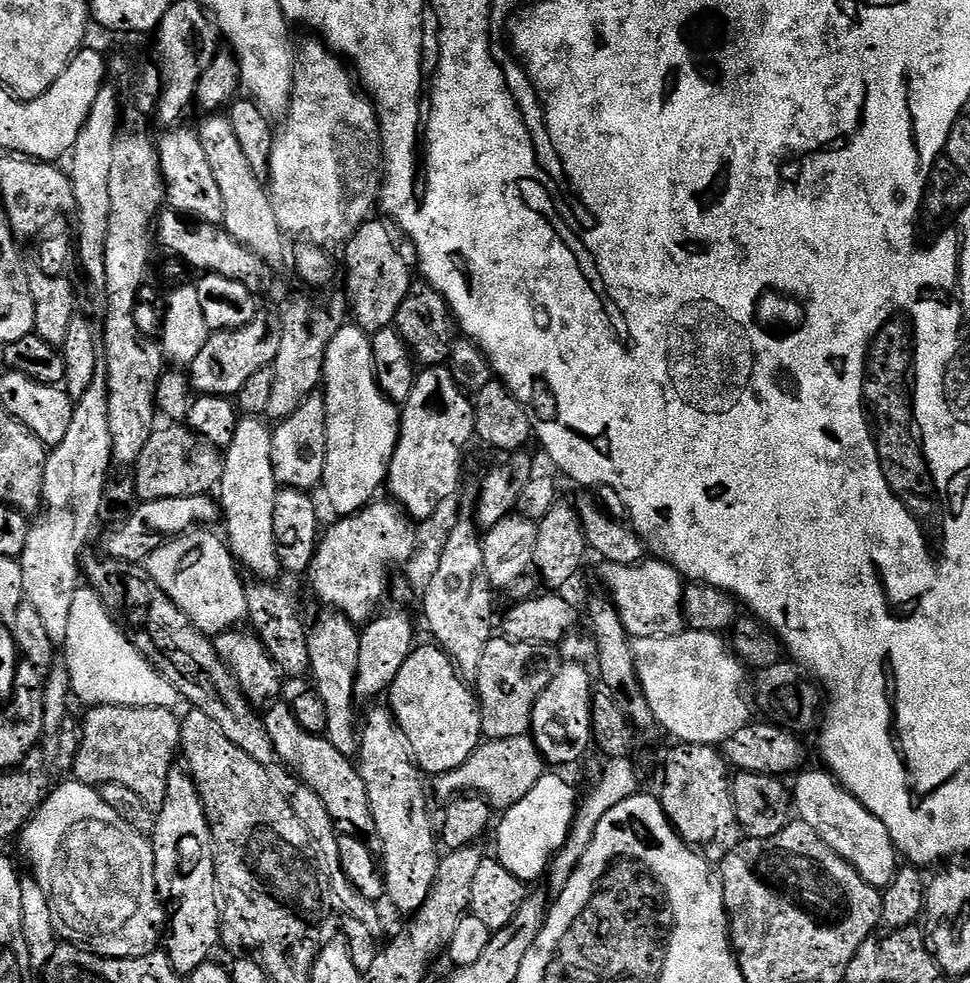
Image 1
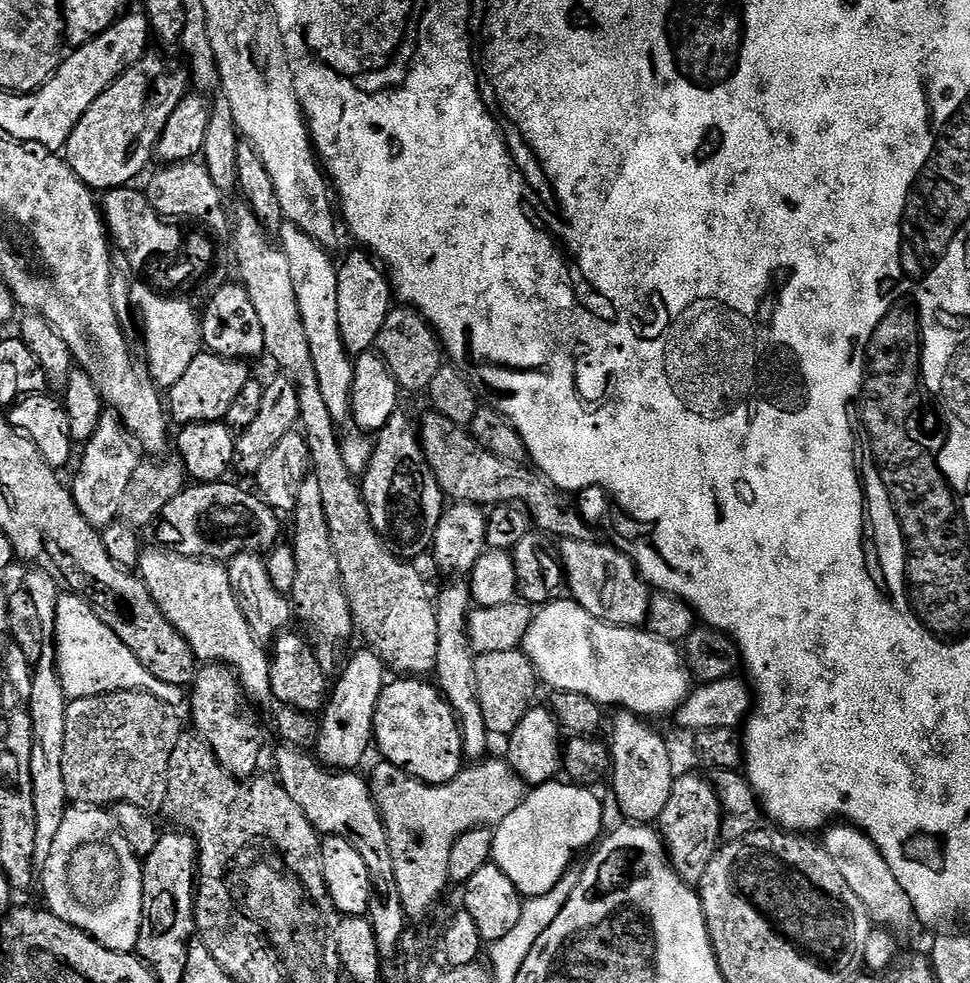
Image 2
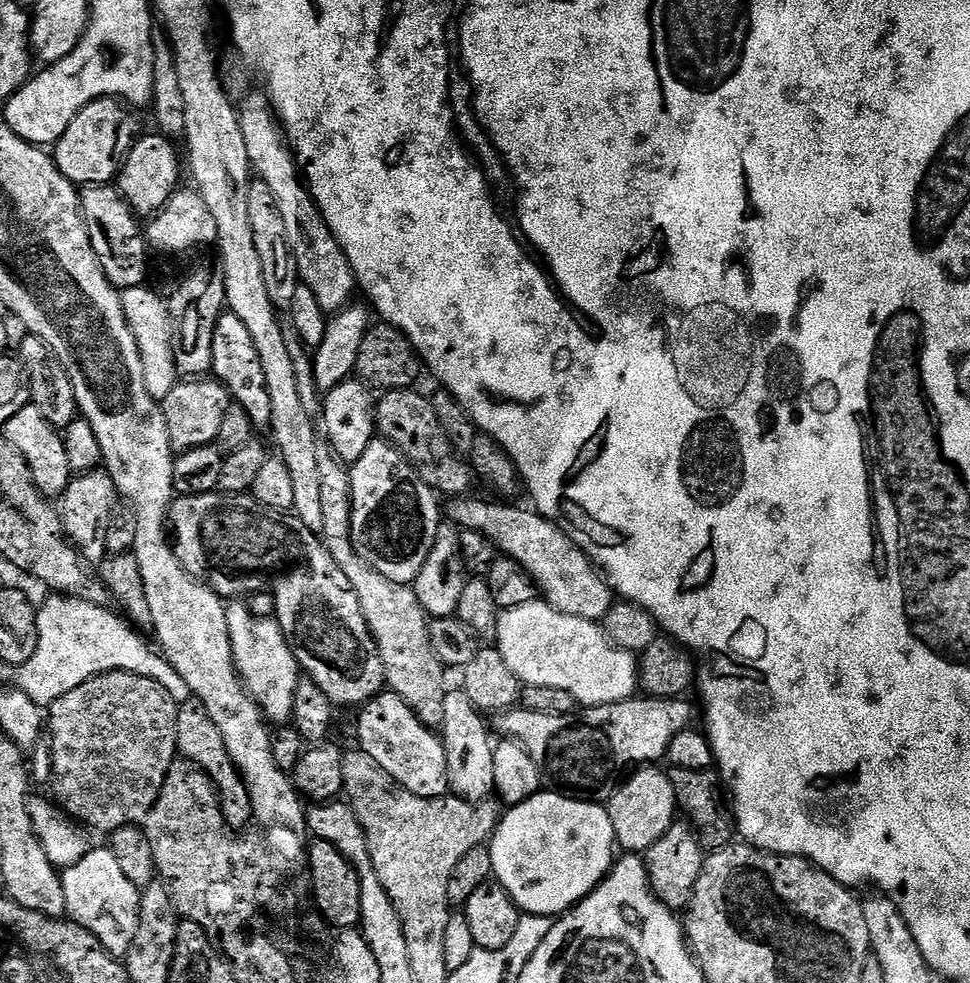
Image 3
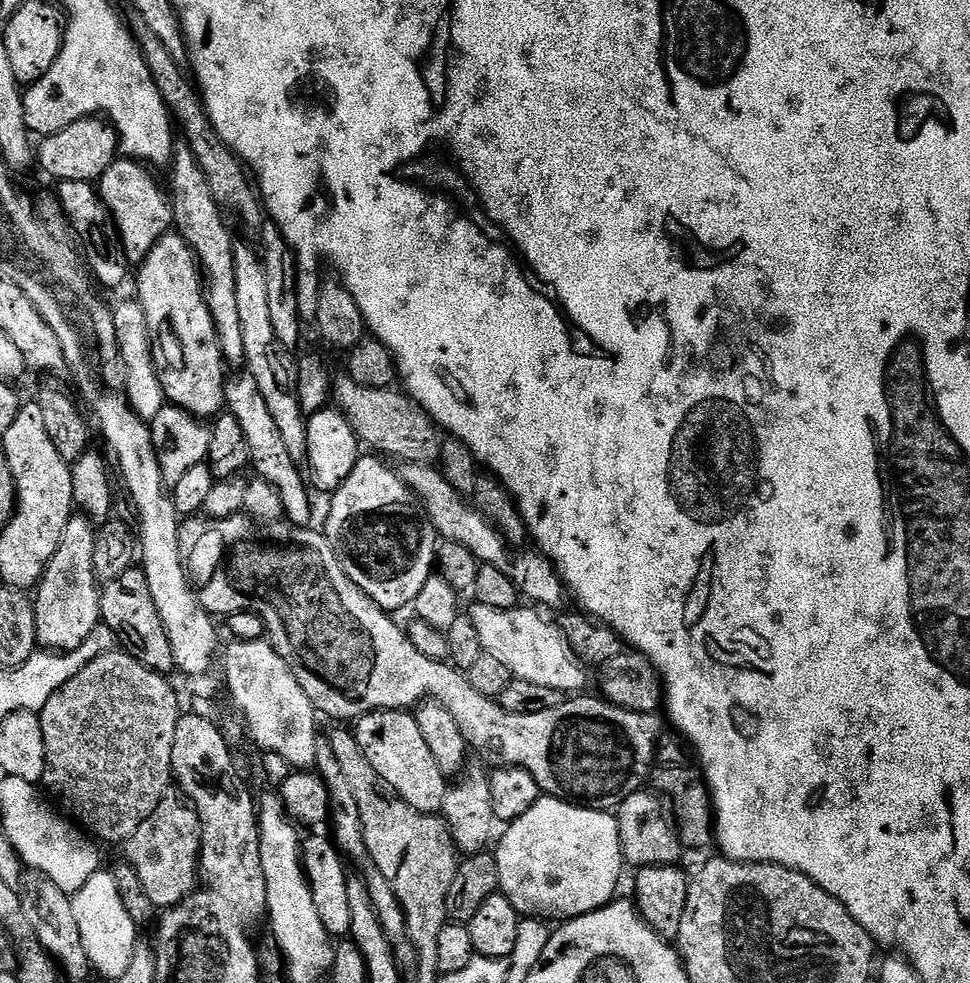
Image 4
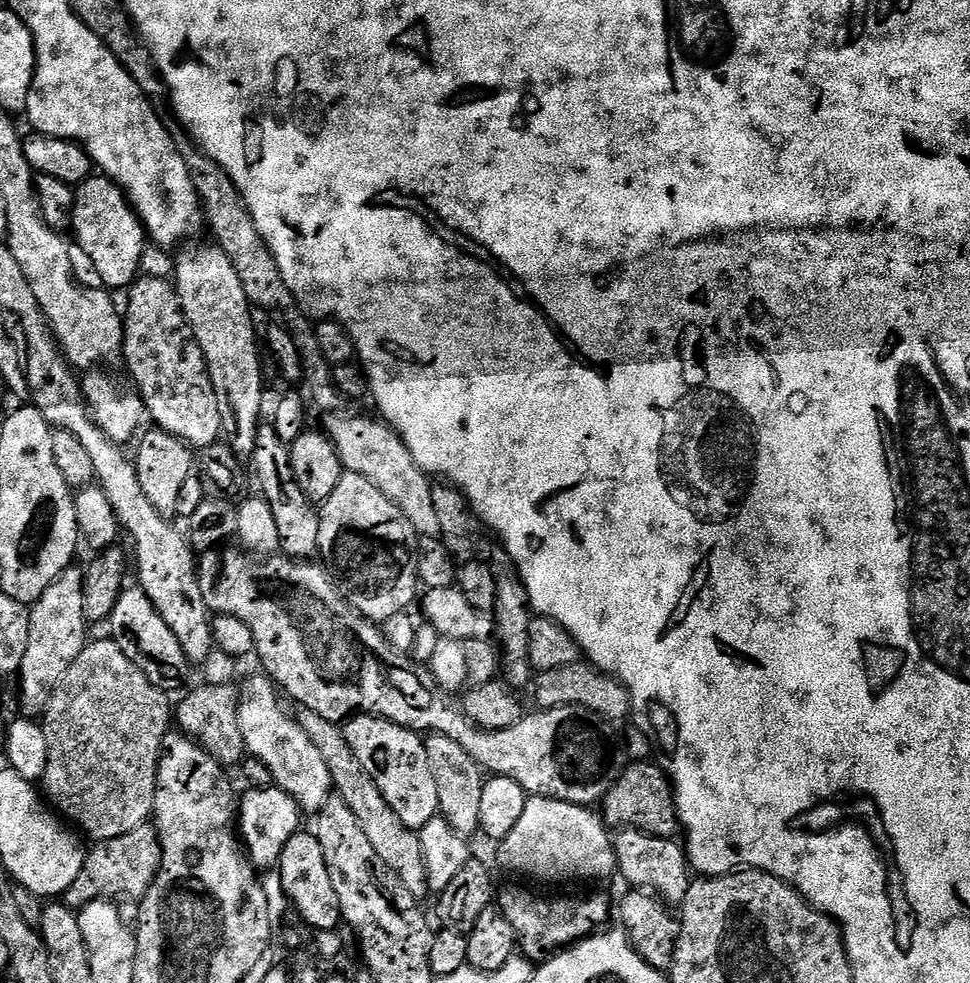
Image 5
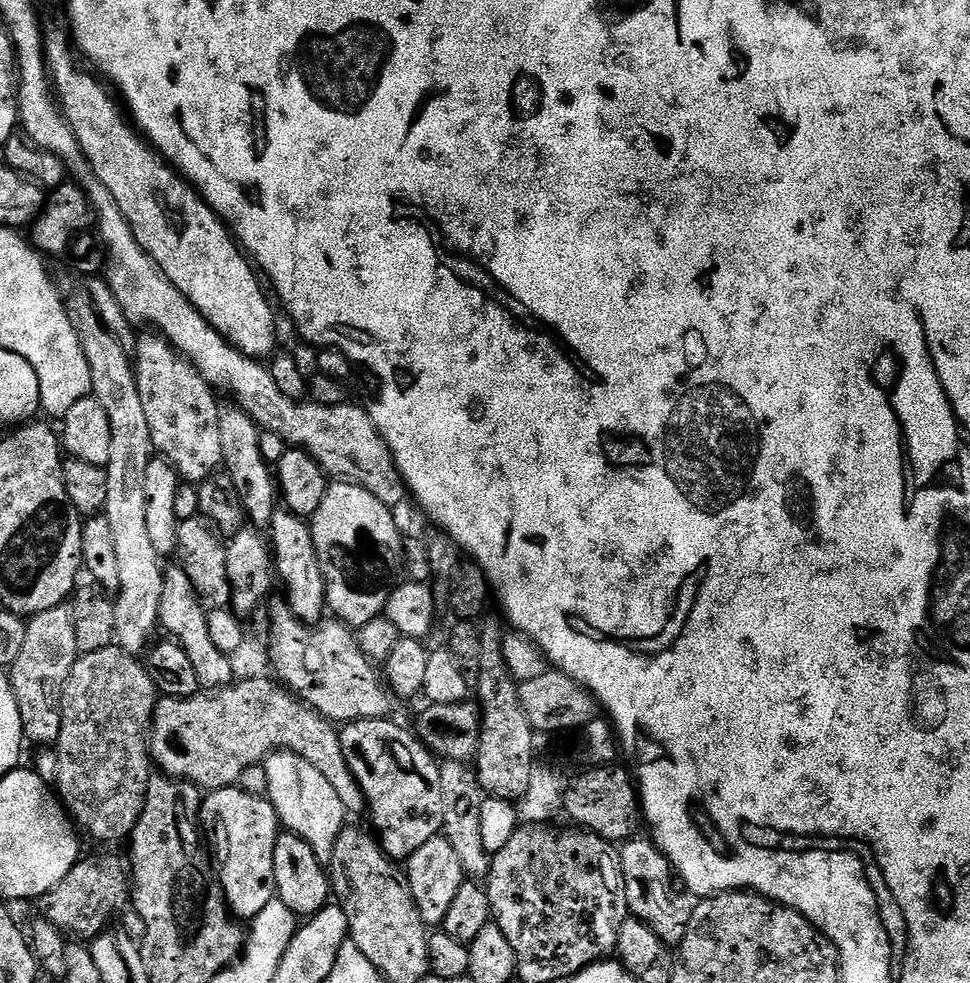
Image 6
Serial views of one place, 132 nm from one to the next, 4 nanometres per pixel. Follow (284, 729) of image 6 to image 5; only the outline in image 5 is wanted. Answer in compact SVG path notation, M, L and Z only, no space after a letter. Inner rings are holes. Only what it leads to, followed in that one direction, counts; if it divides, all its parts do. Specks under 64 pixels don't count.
M208 684L205 688L196 688L185 698L174 712L174 720L179 731L192 737L202 745L218 763L231 766L239 765L245 759L246 749L242 738L242 726L238 714L242 700L228 684ZM300 708L298 719L302 730L306 730L310 742L318 746L318 754L322 754L330 770L335 795L344 800L346 806L350 806L350 810L354 810L354 818L358 818L358 826L362 826L366 838L370 838L370 843L374 846L374 851L378 853L378 858L382 858L382 862L386 862L386 866L390 866L390 870L394 870L394 874L402 878L410 894L418 898L427 897L429 890L426 862L422 858L419 835L413 829L407 828L402 818L394 814L394 810L390 810L390 802L382 798L382 790L378 790L374 778L370 778L370 774L362 770L362 762L354 758L354 750L350 750L350 742L346 742L343 727L322 718L322 714L314 714L314 710L309 708Z

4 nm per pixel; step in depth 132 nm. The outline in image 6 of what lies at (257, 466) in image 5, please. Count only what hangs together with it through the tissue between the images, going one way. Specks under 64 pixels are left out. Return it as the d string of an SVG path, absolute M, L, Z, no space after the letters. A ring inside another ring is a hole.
M278 510L272 516L270 525L270 547L274 561L274 572L288 591L286 603L290 611L304 624L319 624L326 616L328 591L318 562L318 552L314 550L314 540L309 521L287 510Z

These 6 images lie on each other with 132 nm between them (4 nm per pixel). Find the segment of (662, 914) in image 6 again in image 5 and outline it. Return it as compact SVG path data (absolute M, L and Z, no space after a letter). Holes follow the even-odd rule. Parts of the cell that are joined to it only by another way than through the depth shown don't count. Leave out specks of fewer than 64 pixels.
M625 828L617 831L614 836L616 849L616 867L619 875L629 880L636 890L651 890L659 899L669 906L679 906L686 898L686 890L691 886L693 877L690 875L688 853L683 847L676 845L675 839L663 840L640 832L636 828Z

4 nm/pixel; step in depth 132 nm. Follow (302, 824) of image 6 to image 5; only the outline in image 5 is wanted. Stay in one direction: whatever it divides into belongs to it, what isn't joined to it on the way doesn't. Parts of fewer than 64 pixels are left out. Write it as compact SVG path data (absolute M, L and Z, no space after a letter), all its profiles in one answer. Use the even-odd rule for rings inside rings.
M257 674L245 682L238 714L244 746L249 757L270 766L273 785L296 799L301 813L317 814L334 792L330 770L322 754L318 754L318 746L314 746L306 730L302 730L299 719L293 713L291 716L280 705L280 700L281 693L267 676Z

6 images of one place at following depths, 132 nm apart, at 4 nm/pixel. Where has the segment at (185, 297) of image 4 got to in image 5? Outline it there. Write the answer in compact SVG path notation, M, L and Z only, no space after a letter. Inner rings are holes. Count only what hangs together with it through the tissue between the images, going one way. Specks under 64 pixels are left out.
M145 275L137 279L127 289L128 309L123 309L124 347L122 361L132 375L135 391L144 401L145 413L155 427L174 434L182 443L193 450L203 450L217 443L222 436L222 418L218 414L218 398L214 398L214 386L210 382L210 374L206 366L206 358L192 336L192 328L184 312L180 309L180 301L176 298L173 281L159 280L156 276Z

